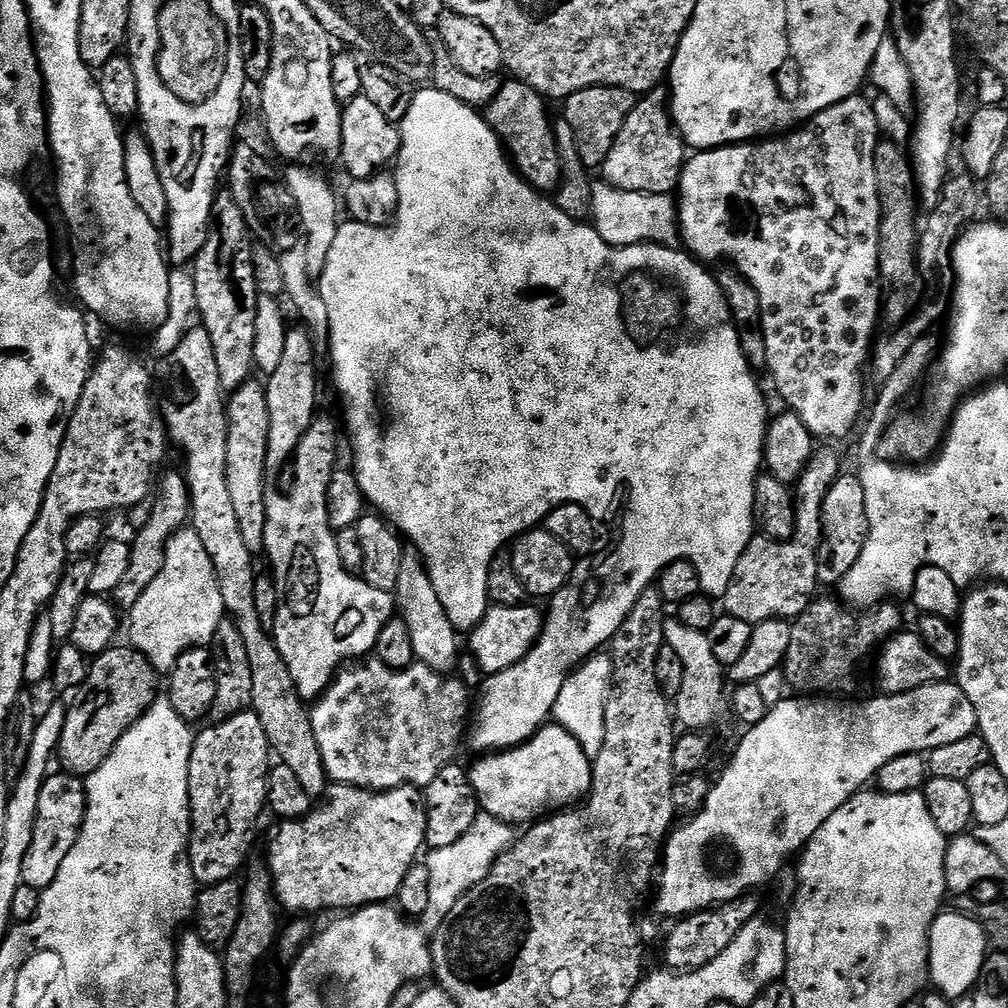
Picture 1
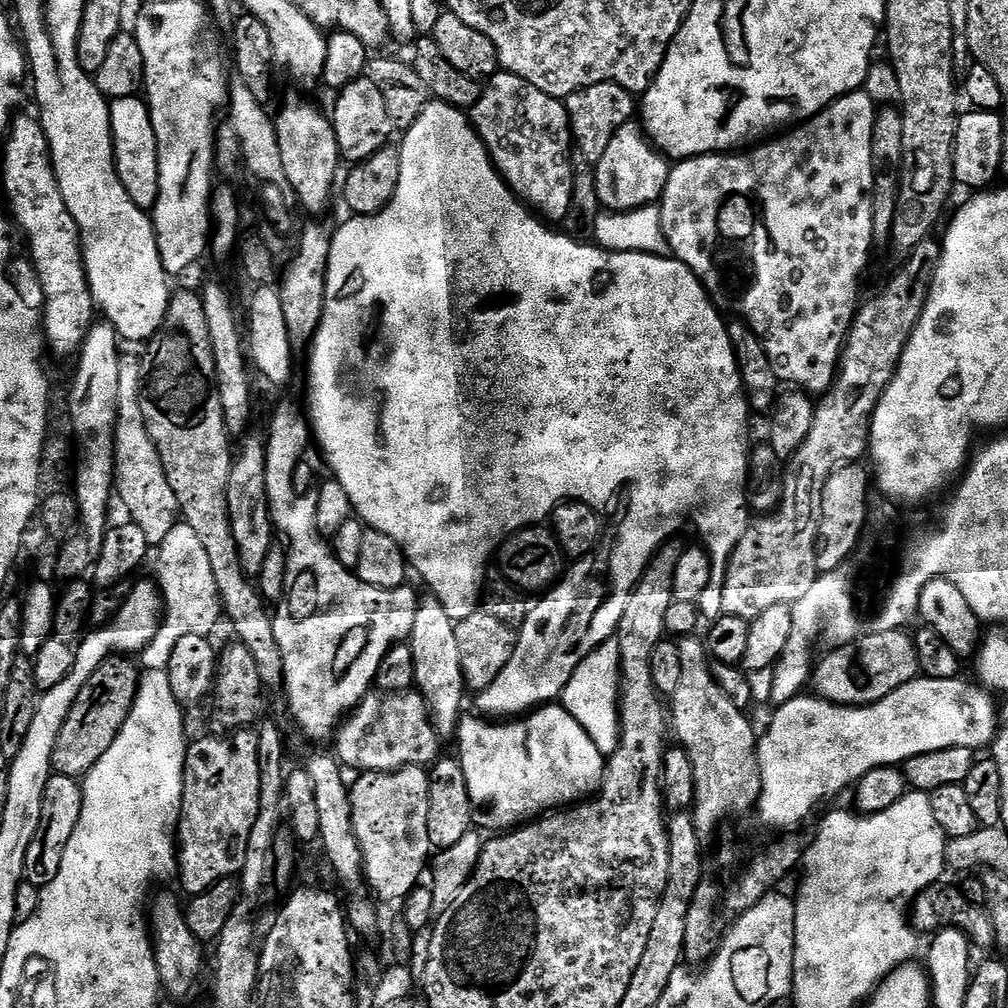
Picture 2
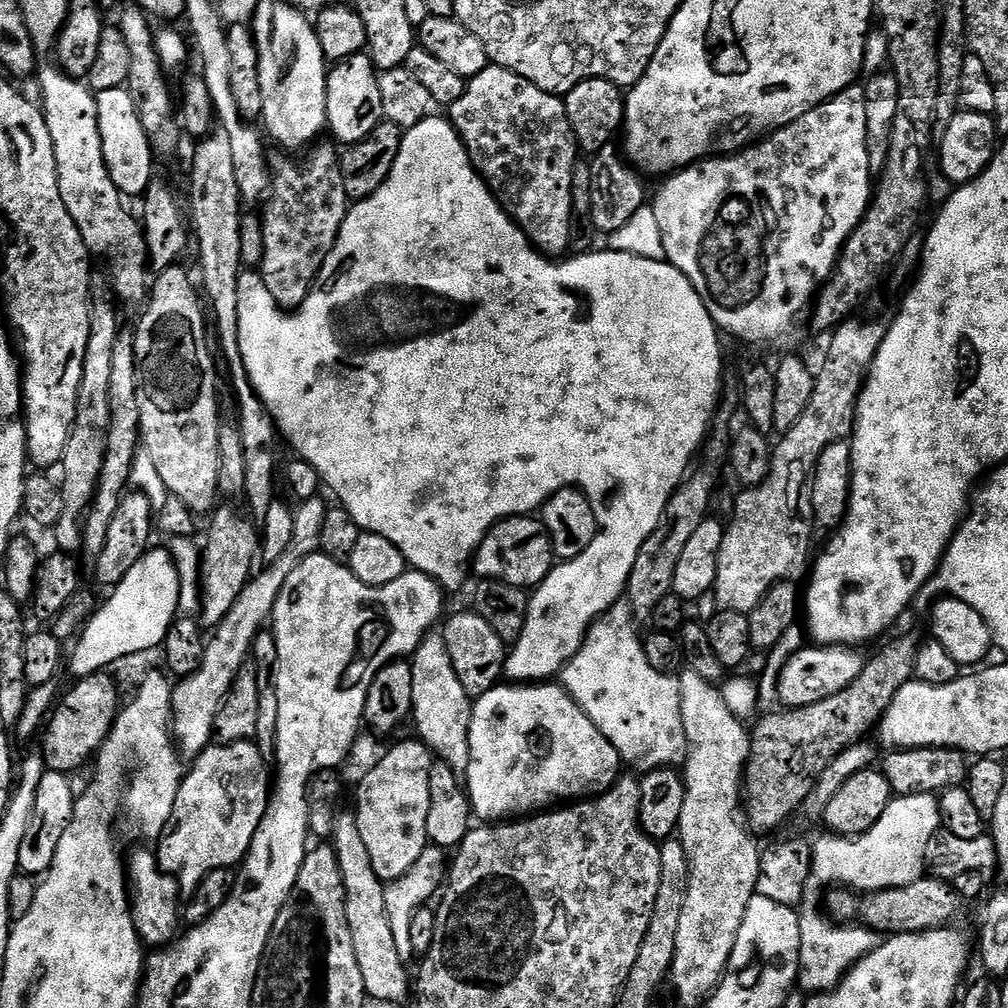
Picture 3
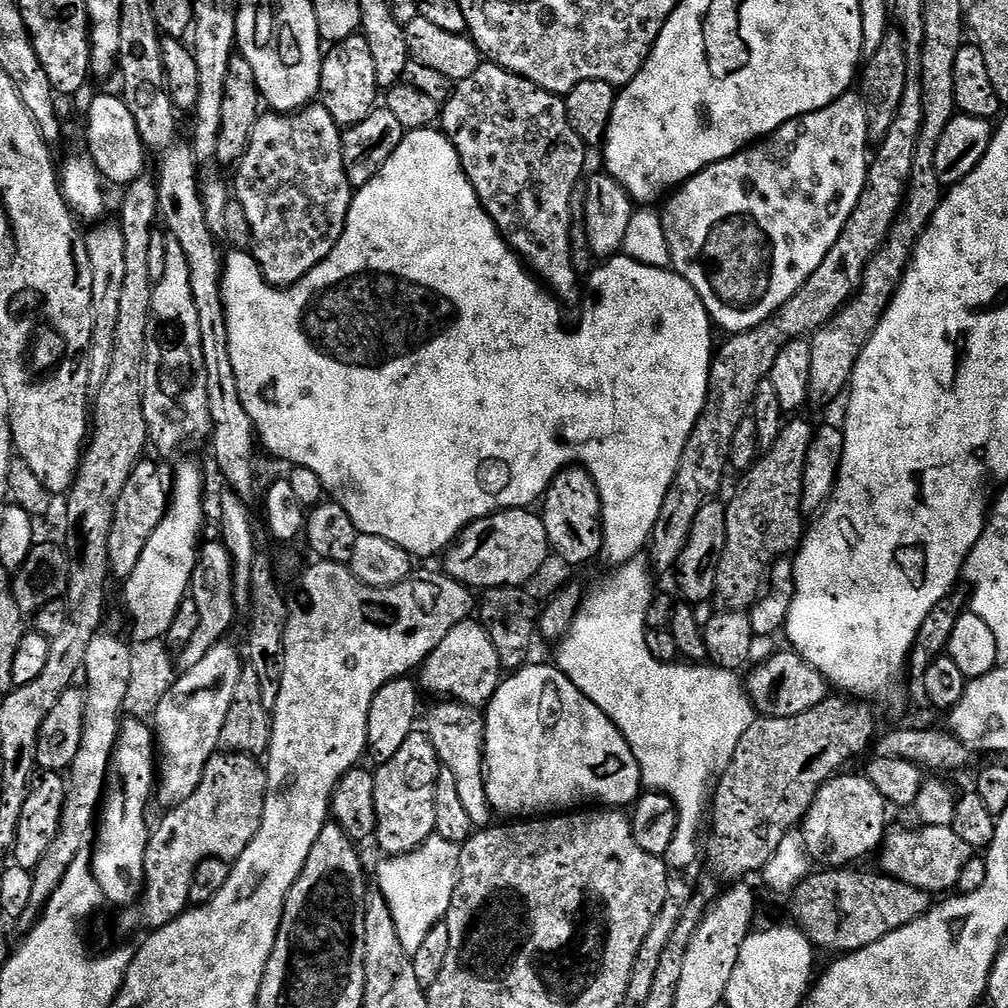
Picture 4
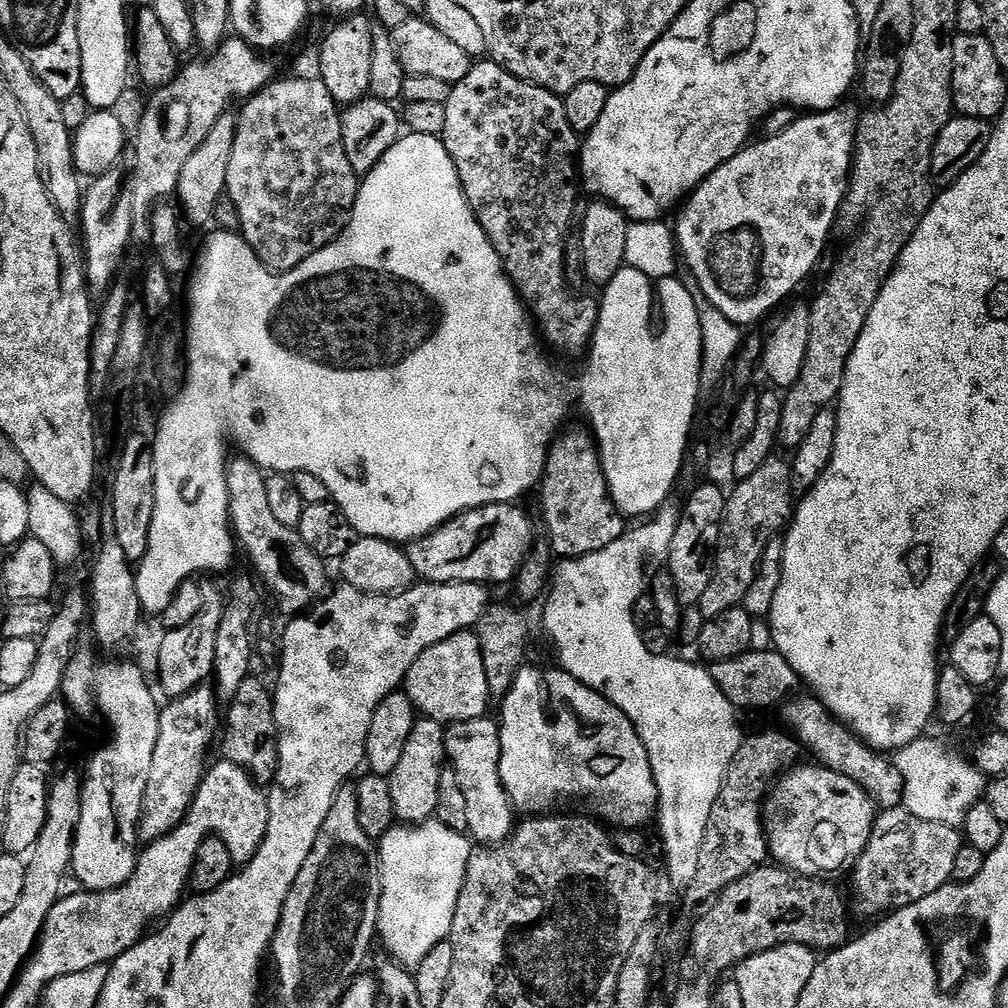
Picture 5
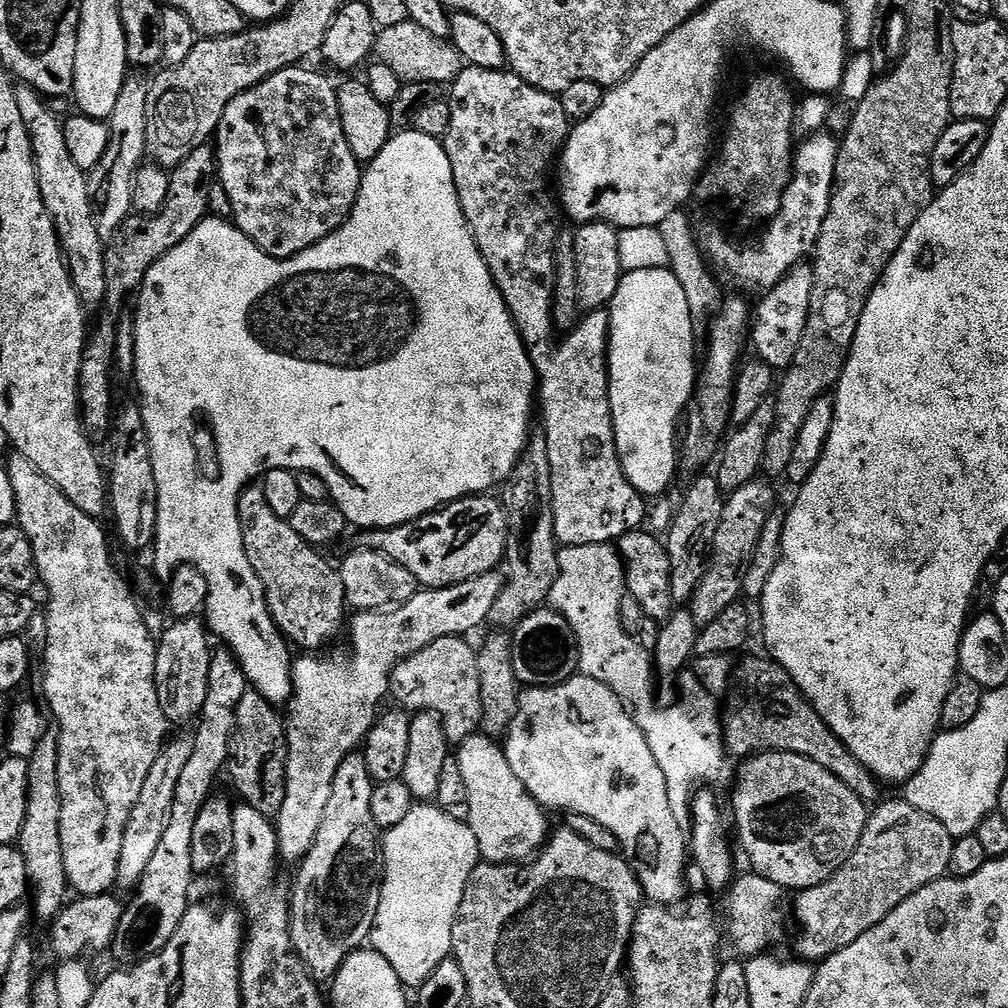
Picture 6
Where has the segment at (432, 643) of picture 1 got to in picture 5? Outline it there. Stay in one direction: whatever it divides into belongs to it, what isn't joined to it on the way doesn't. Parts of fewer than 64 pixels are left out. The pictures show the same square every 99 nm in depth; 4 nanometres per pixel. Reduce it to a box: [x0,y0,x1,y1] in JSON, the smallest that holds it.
[444,719,514,845]

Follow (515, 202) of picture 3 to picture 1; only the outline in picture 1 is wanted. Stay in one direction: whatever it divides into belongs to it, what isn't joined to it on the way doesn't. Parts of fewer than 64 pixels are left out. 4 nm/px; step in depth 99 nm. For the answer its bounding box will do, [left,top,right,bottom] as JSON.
[486,78,560,194]

